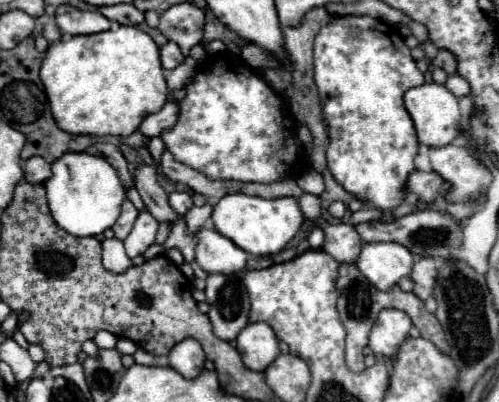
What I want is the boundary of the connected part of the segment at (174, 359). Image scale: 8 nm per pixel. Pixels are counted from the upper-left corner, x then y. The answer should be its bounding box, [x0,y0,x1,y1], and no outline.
[166,338,206,378]

